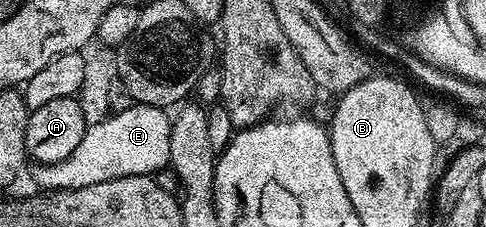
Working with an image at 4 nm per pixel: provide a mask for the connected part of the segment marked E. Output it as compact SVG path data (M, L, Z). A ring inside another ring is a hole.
M143 103L131 105L123 111L107 114L107 119L99 123L91 122L87 126L80 145L64 161L59 163L40 163L29 168L30 175L46 187L47 192L67 191L68 189L84 189L84 185L100 185L100 181L112 181L116 177L132 177L133 175L149 175L161 172L169 164L169 131L171 116L163 108L149 107Z

